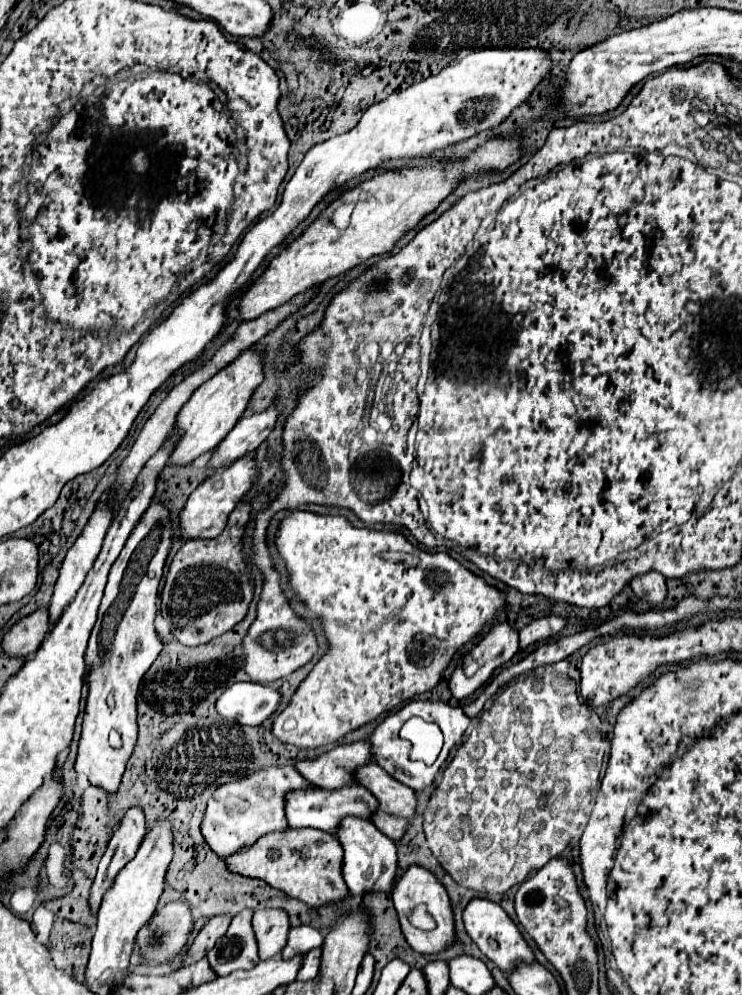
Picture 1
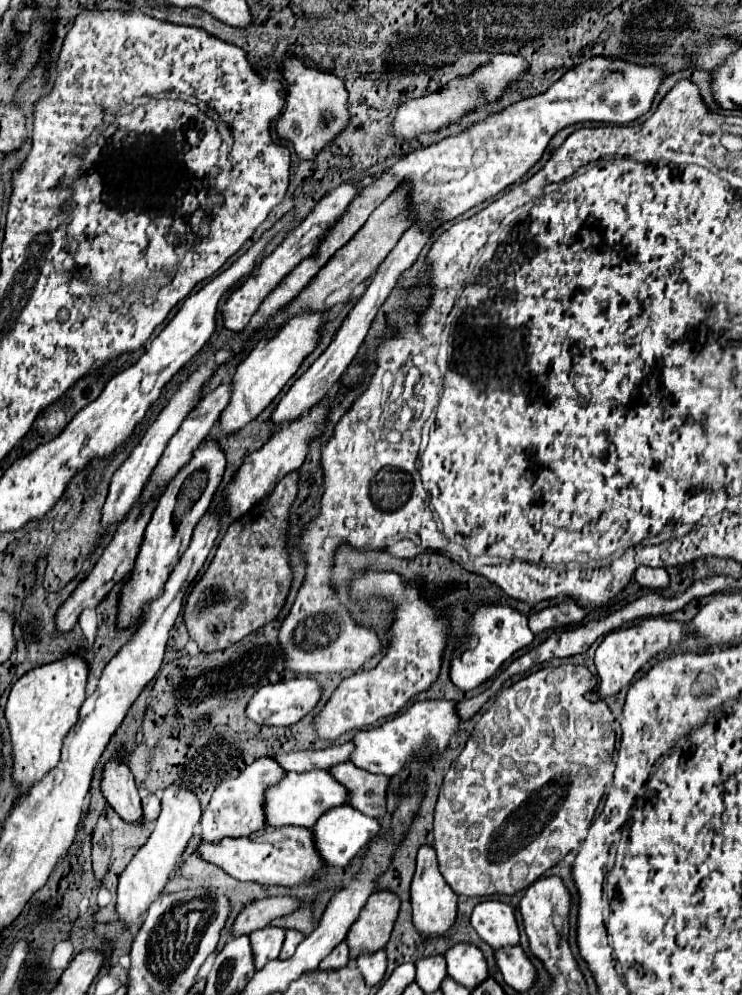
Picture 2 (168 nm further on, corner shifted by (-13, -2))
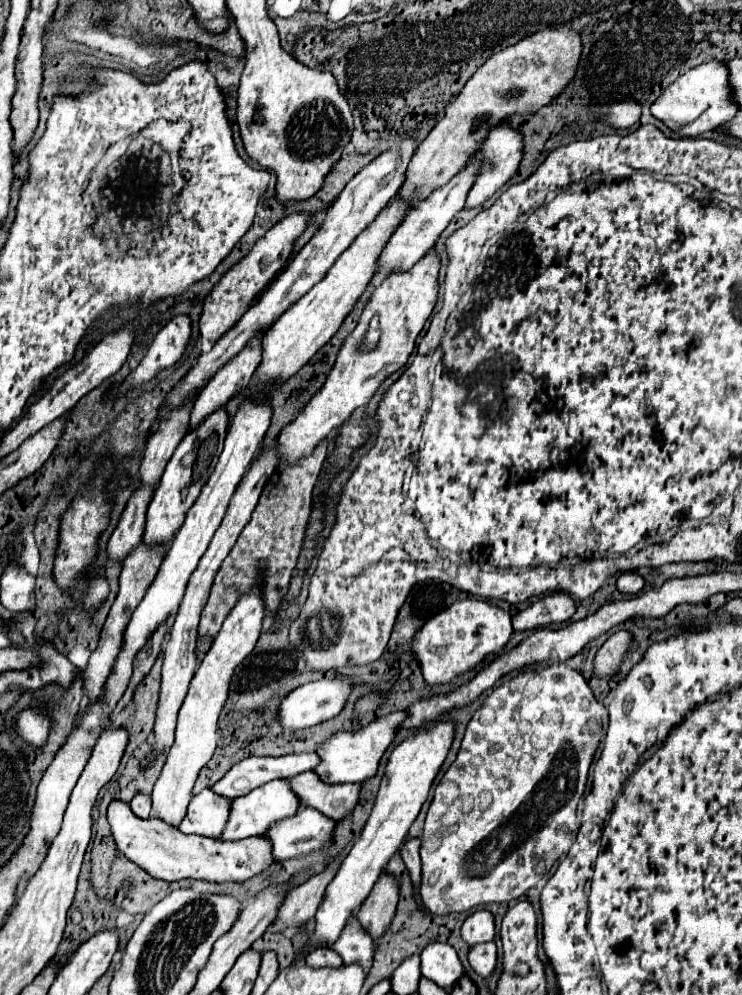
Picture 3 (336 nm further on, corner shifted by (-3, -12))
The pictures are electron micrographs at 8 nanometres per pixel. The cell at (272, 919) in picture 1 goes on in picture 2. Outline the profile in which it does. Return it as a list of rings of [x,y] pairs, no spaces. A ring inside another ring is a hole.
[[[273,926],[257,930],[255,934],[249,934],[251,952],[255,958],[255,970],[261,970],[267,962],[279,956],[279,950],[283,946],[283,934],[285,934],[283,928],[273,928]]]

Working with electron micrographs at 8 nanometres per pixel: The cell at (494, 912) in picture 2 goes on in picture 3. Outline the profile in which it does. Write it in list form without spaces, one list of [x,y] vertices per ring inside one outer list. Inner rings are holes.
[[[477,910],[461,926],[461,938],[473,946],[495,940],[495,918],[489,910]]]

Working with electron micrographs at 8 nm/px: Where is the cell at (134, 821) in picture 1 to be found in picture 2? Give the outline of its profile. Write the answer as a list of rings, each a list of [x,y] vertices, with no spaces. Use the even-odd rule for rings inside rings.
[[[147,794],[143,798],[143,822],[153,822],[159,816],[159,796],[157,794]]]

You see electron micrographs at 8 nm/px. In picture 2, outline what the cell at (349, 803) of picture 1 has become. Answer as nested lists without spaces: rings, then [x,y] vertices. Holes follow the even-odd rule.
[[[309,770],[309,772],[287,772],[277,784],[269,786],[265,790],[265,800],[263,800],[263,812],[265,812],[265,822],[269,826],[303,826],[311,828],[315,824],[315,818],[323,814],[323,810],[329,810],[331,806],[339,806],[347,802],[347,790],[339,786],[327,774],[327,770]]]

